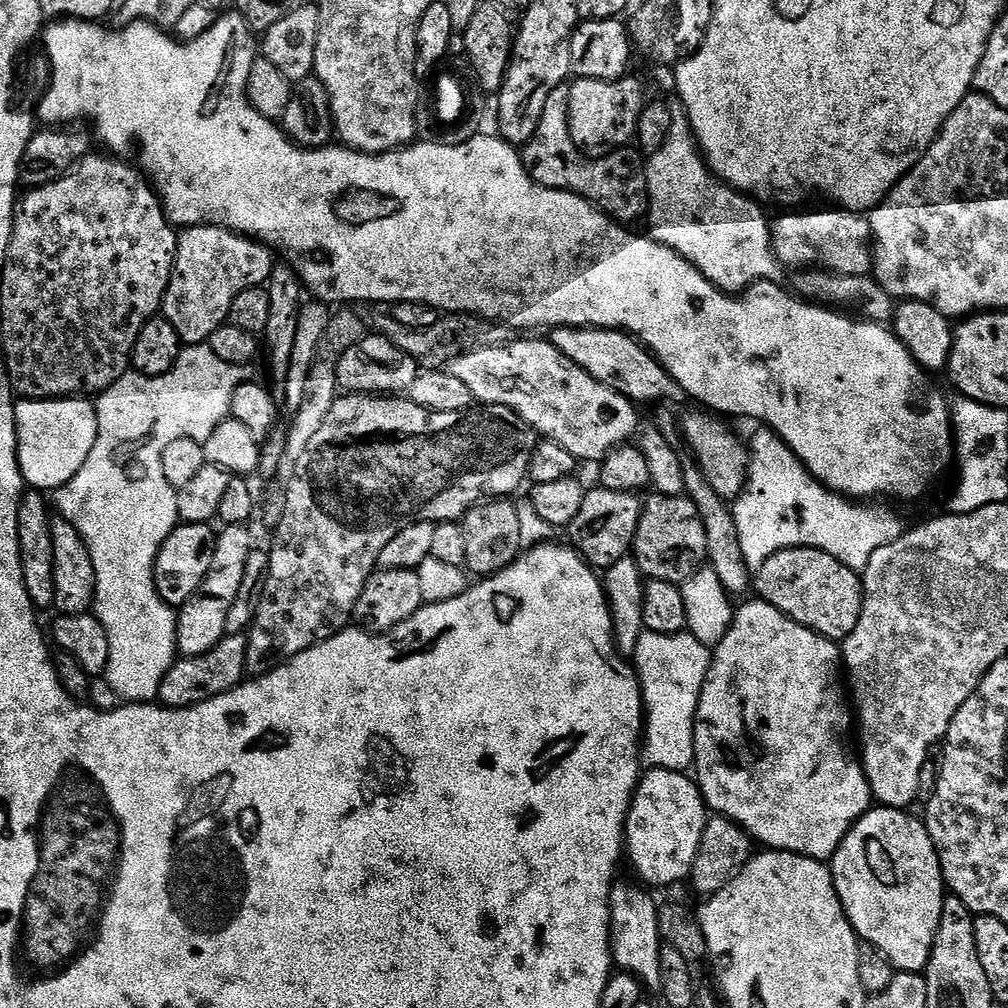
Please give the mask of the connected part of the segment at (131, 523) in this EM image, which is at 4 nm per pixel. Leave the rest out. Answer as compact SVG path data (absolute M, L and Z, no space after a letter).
M188 346L178 362L165 376L141 376L132 370L105 392L99 393L96 406L96 437L90 458L82 462L82 470L70 482L55 489L54 508L82 534L86 550L94 562L96 603L94 614L110 638L110 662L106 681L124 702L152 702L160 695L162 678L178 659L176 651L176 618L173 605L167 604L154 586L154 562L162 542L176 528L178 514L177 489L162 474L162 450L177 438L205 441L222 421L229 419L230 398L246 379L245 369L222 362L206 346Z

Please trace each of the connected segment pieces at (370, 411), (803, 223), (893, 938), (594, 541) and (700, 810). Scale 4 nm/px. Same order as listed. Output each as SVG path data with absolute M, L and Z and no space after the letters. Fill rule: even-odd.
M344 394L341 395L326 414L326 422L322 422L322 430L314 434L310 446L306 446L306 454L294 466L294 474L286 482L286 506L282 514L282 522L276 525L272 540L272 548L268 552L270 570L265 583L260 604L256 607L256 617L252 619L252 627L248 629L248 653L246 654L247 675L255 678L273 672L285 660L293 660L299 652L321 644L337 632L345 631L353 623L356 603L366 586L366 582L377 571L382 550L401 530L411 524L442 524L459 521L473 506L485 498L508 498L520 488L520 483L528 480L528 467L532 461L532 449L538 443L537 433L533 432L517 412L506 406L486 404L473 406L466 412L454 414L438 414L434 410L426 410L400 394Z
M832 208L825 212L788 212L771 221L772 249L785 269L819 268L826 272L859 276L872 272L874 245L871 219L859 212Z
M873 807L845 834L844 841L832 856L830 867L836 893L857 937L881 951L896 972L923 973L938 934L946 885L928 828L923 819L916 817L915 820L908 814L899 808Z
M599 486L589 487L582 498L582 507L574 522L566 529L567 539L593 569L603 570L614 566L618 558L632 552L632 543L638 530L642 500L637 493L606 490Z
M647 769L636 785L628 806L628 819L624 822L626 856L632 859L632 868L641 876L639 879L645 885L653 884L648 885L653 889L668 888L679 880L687 881L692 875L698 842L702 842L702 830L706 830L709 815L700 786L691 775Z

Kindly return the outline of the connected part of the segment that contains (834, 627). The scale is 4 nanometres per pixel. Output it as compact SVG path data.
M787 548L766 558L754 574L754 592L794 622L837 642L845 640L858 626L864 605L861 573L842 566L838 558L817 548Z

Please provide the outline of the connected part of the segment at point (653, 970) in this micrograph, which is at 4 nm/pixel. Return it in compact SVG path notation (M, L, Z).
M613 883L612 893L608 899L610 926L612 927L613 965L619 971L629 972L630 975L639 978L645 985L659 985L662 941L658 930L660 910L657 901L652 901L651 894L653 893L645 890L639 883L636 883L637 885L620 883Z

